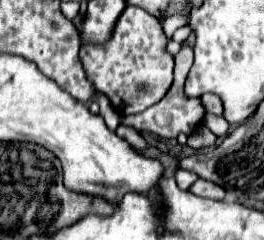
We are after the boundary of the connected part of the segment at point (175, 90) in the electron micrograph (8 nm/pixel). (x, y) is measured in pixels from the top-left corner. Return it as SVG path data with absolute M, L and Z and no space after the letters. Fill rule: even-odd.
M183 42L181 50L173 56L173 60L175 60L175 80L173 80L173 86L169 88L169 92L165 94L165 98L161 102L153 104L151 108L147 108L145 112L137 114L137 116L121 118L121 124L133 126L139 132L153 132L153 134L157 134L161 138L177 138L179 134L187 134L189 136L203 122L205 108L201 104L201 98L189 98L189 96L185 96L185 90L183 90L185 78L189 74L191 64L193 64L193 48L187 42Z

